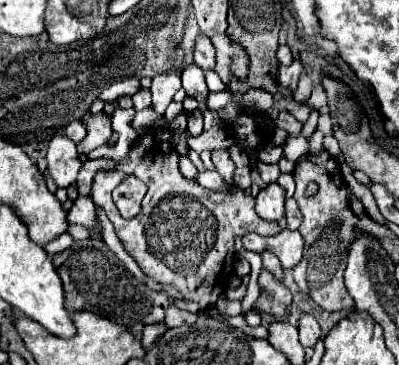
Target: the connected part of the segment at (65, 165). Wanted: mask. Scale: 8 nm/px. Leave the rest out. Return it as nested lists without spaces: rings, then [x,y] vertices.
[[[63,133],[53,135],[45,159],[47,159],[47,169],[57,187],[69,187],[71,183],[75,183],[77,173],[81,169],[81,161],[75,143],[67,135]]]

